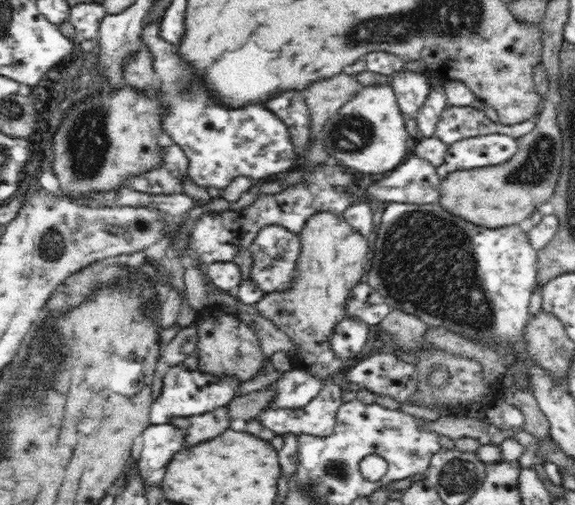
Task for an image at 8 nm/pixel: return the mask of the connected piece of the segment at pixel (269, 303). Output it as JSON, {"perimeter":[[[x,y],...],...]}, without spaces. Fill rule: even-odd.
{"perimeter":[[[329,210],[311,216],[299,235],[301,252],[293,288],[266,295],[254,305],[261,316],[273,321],[294,342],[295,350],[289,352],[295,362],[292,368],[306,370],[325,382],[331,382],[343,368],[343,359],[335,357],[329,338],[334,334],[336,324],[345,319],[342,313],[350,290],[364,280],[369,266],[369,242],[347,224],[344,216],[329,213]]]}

